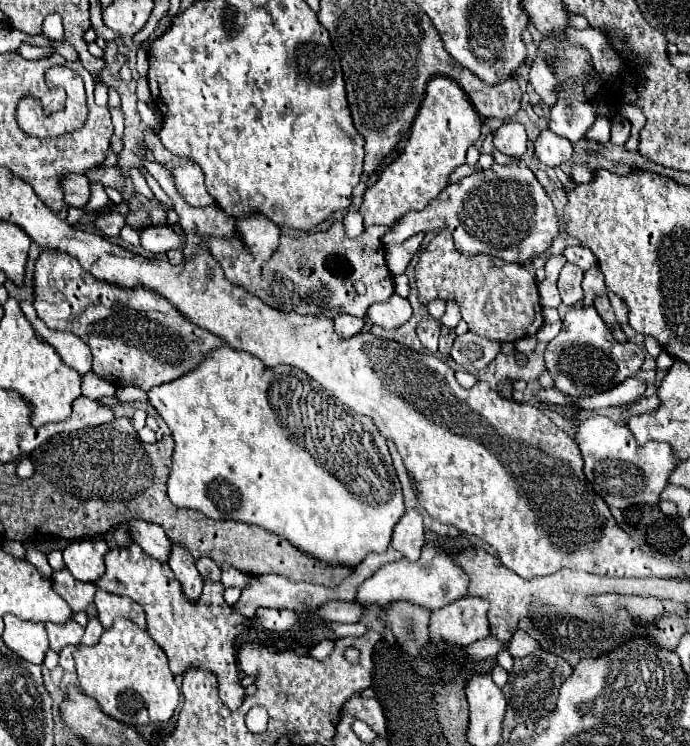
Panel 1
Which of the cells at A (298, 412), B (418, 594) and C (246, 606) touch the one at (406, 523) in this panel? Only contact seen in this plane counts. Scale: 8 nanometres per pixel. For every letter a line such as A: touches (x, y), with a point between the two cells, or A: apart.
A: touches (395, 526)
B: touches (418, 557)
C: touches (397, 551)

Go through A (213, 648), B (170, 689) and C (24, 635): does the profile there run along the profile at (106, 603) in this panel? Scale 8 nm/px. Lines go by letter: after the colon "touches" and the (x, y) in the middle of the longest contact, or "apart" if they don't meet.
A: touches (131, 599)
B: touches (127, 619)
C: apart

